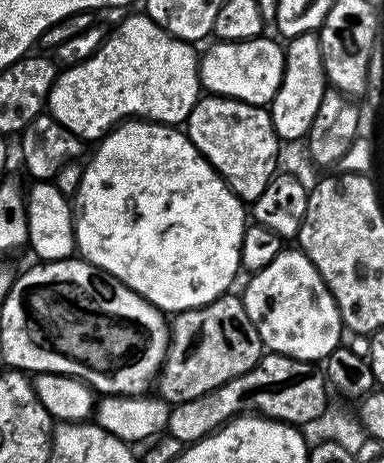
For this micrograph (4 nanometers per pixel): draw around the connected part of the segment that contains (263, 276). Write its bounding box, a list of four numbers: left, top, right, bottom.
[243,249,343,361]

